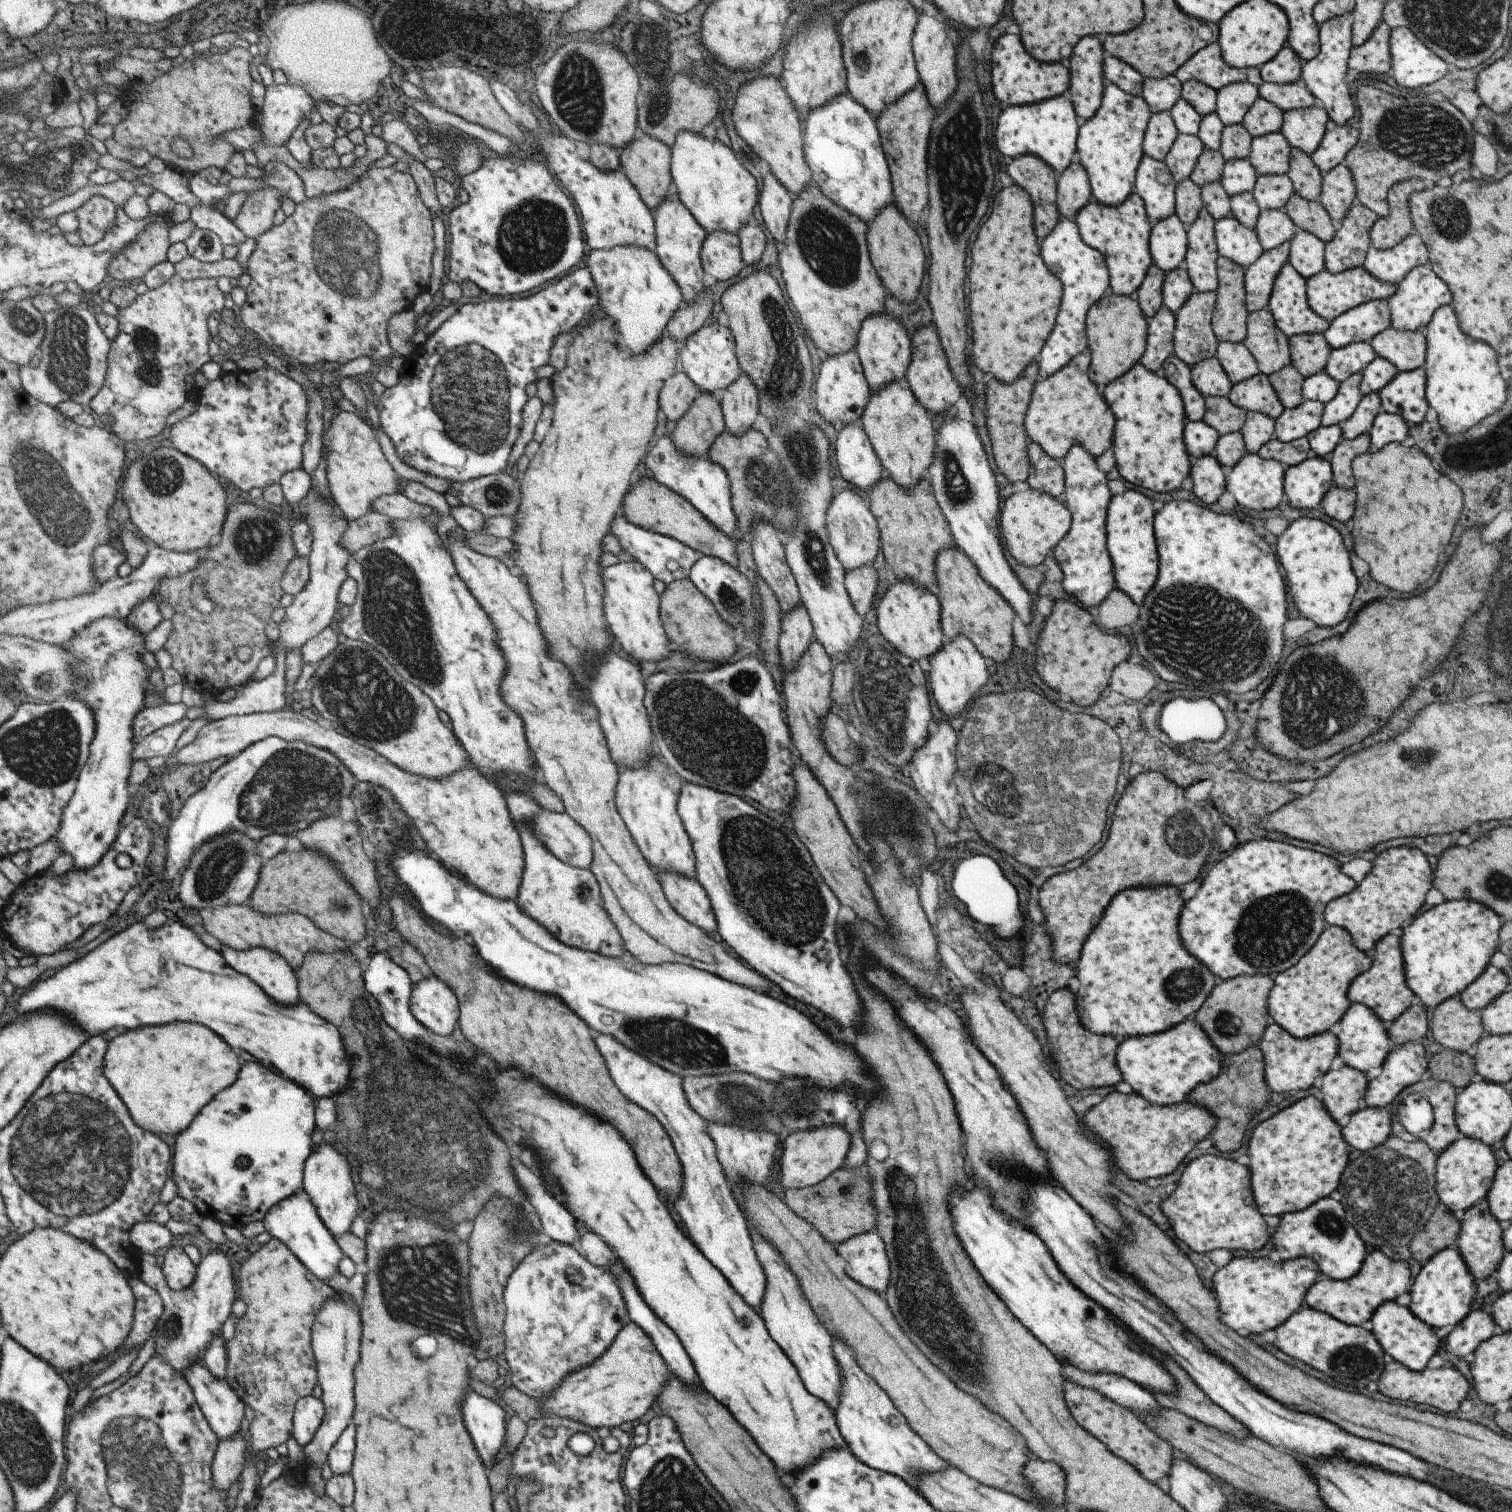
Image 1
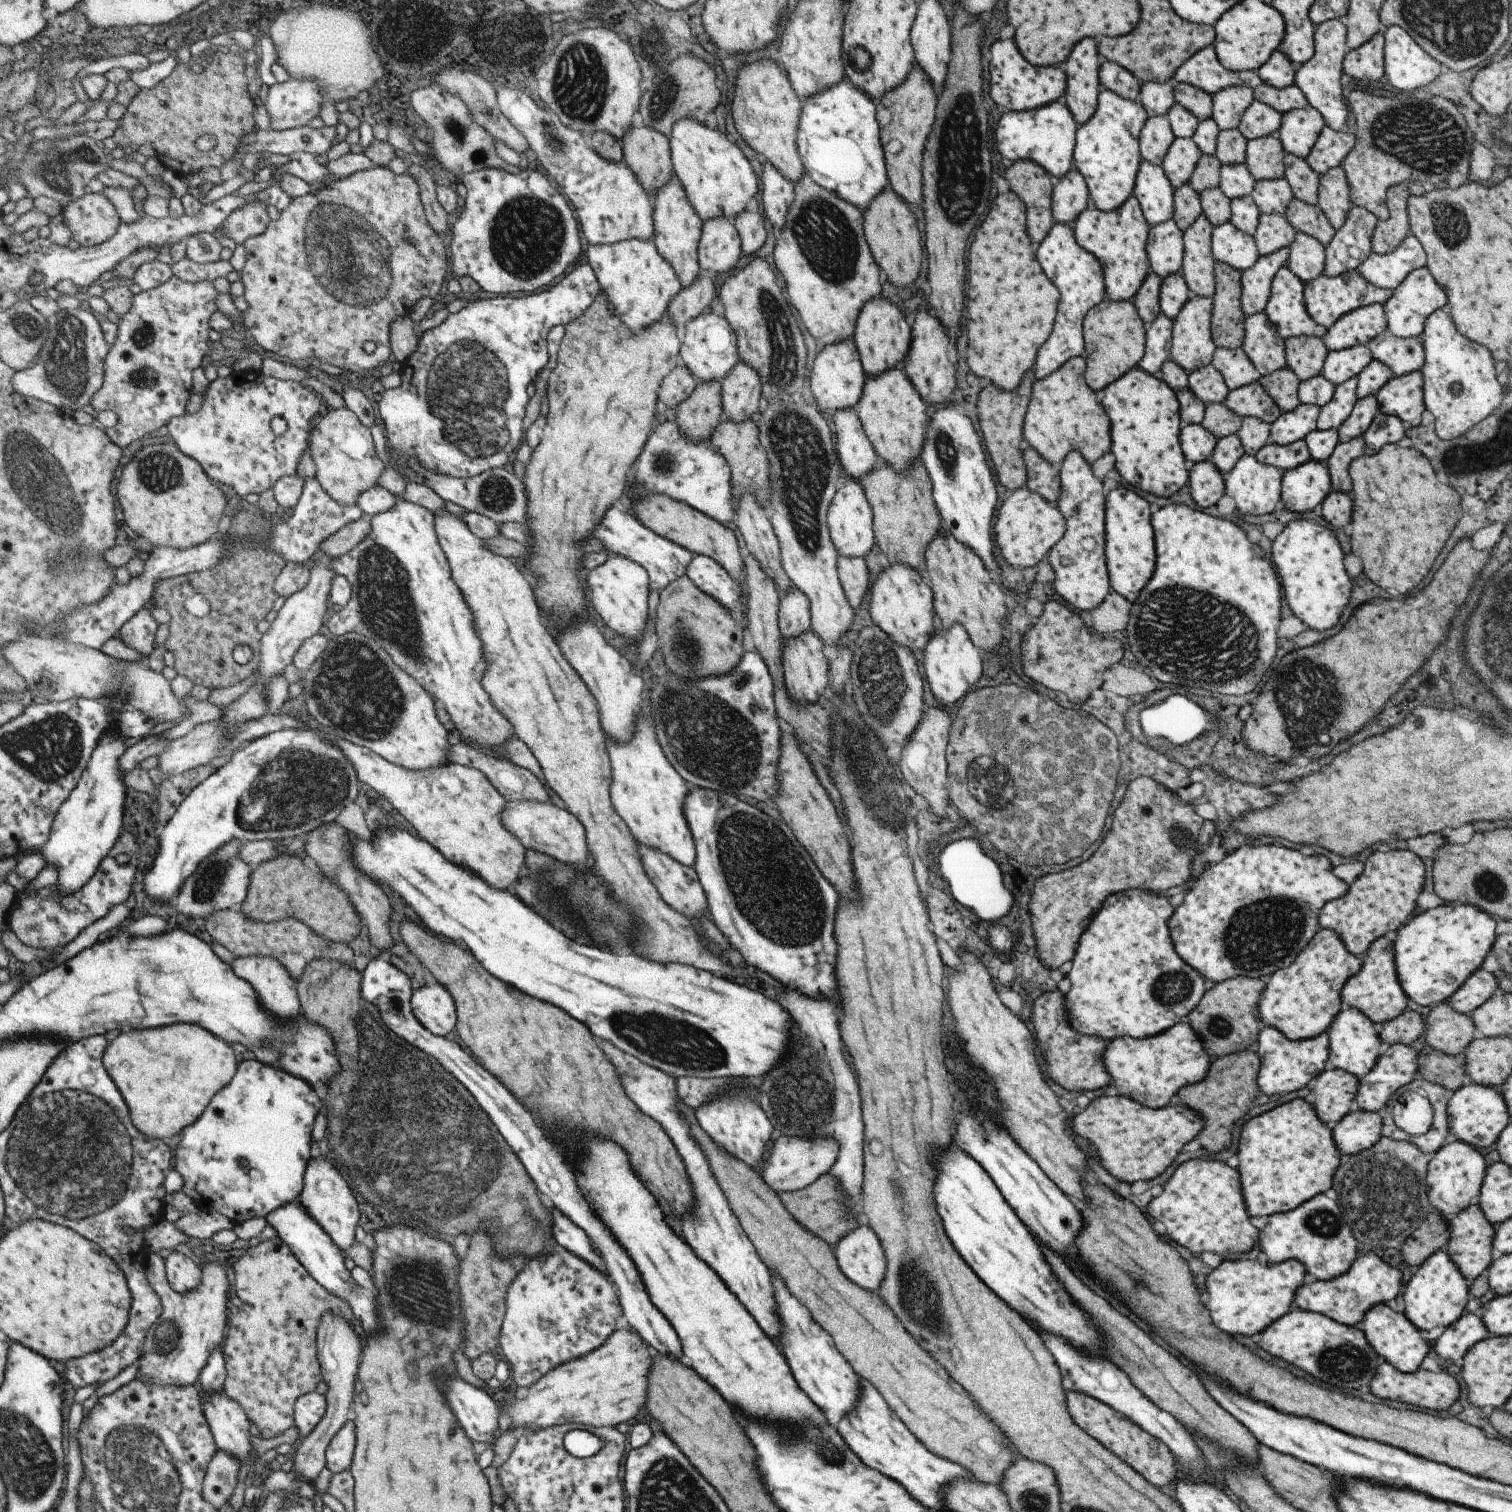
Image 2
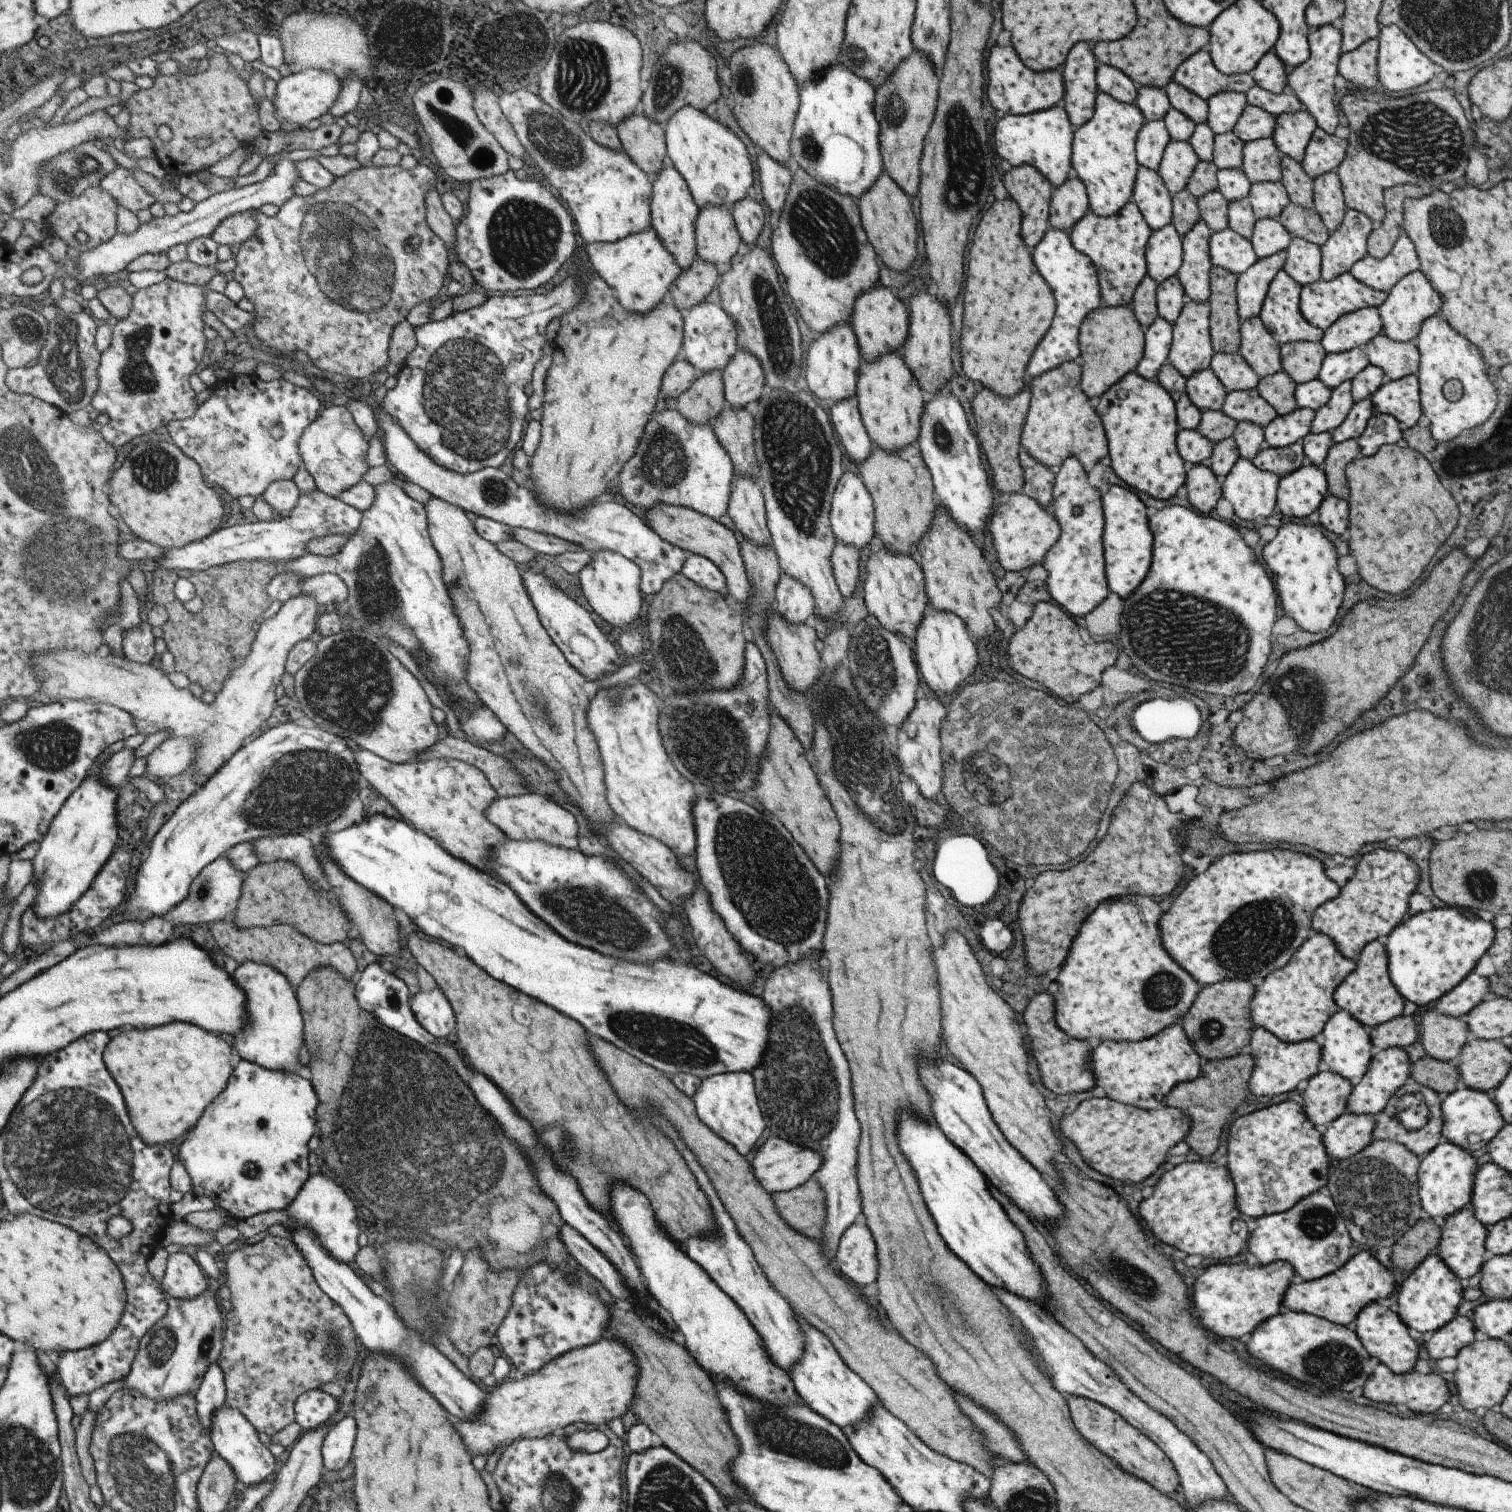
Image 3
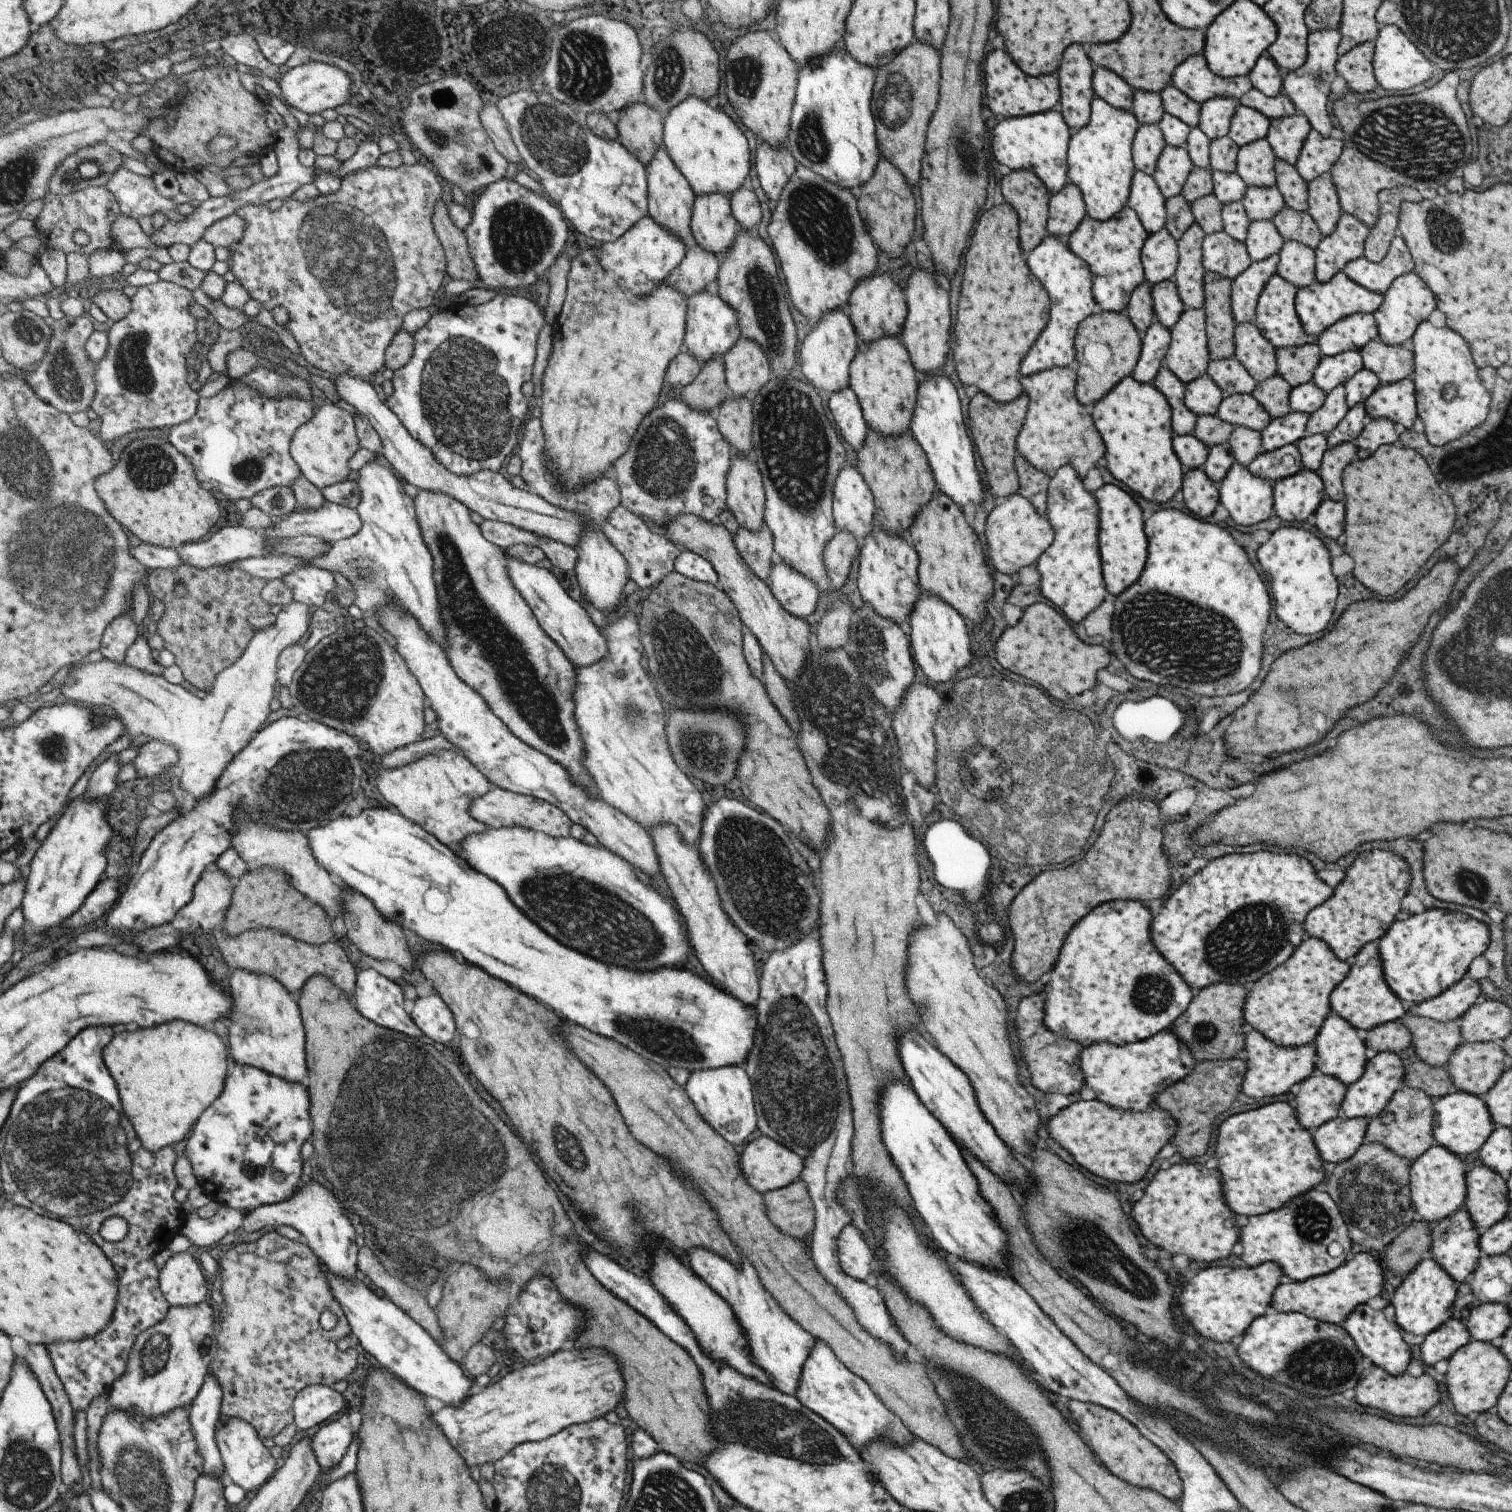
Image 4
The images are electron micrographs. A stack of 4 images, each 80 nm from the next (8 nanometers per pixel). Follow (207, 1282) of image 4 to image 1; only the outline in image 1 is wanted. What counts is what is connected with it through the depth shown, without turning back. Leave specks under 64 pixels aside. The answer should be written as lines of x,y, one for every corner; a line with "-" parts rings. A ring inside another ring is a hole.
180,1245
164,1251
162,1269
169,1286
176,1291
189,1288
198,1276
198,1266
193,1264
185,1248

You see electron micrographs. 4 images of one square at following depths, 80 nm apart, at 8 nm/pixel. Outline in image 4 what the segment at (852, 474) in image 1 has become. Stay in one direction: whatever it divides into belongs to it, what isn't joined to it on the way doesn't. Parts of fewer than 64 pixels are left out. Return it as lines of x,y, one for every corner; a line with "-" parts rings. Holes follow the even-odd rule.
847,387
832,393
827,400
827,406
835,429
839,430
841,438
857,452
866,439
868,426
862,417
855,393

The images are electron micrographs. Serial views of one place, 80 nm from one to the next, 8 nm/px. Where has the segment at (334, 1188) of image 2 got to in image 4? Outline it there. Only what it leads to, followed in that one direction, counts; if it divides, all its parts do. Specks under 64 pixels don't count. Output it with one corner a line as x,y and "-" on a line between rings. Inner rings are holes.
311,1181
289,1200
275,1203
265,1207
259,1207
257,1211
248,1213
245,1217
243,1228
245,1232
263,1230
267,1226
286,1226
296,1228
305,1235
309,1246
325,1264
325,1268
333,1271
336,1275
355,1280
361,1277
357,1270
357,1242
355,1242
355,1226
351,1218
347,1216
347,1210
343,1208
341,1200
327,1190
323,1184

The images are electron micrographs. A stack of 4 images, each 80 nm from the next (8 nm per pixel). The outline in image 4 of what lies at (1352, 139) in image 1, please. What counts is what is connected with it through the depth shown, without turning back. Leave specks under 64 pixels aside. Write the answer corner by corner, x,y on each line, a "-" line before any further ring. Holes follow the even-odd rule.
1311,129
1301,145
1294,164
1299,176
1308,183
1323,172
1327,172
1339,158
1342,146
1342,140
1322,137

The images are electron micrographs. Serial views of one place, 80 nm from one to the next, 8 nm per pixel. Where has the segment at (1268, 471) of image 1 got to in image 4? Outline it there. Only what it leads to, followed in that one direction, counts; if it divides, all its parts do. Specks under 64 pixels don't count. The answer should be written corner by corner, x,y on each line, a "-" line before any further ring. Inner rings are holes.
1233,462
1227,474
1220,480
1217,488
1218,502
1225,507
1233,522
1243,526
1253,526
1261,520
1267,520
1271,514
1272,486
1273,481
1258,477
1249,472
1246,466

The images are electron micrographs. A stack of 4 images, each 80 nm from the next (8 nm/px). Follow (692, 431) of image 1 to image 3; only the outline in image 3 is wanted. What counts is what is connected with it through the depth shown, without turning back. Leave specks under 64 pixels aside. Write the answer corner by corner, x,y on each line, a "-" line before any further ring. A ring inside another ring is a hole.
703,373
682,395
676,398
676,408
687,421
709,425
725,407
721,373

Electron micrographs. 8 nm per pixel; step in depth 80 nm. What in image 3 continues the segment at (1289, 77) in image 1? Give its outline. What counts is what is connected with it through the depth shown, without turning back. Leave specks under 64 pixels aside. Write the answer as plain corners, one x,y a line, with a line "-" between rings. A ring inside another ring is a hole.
1267,51
1251,70
1255,85
1277,94
1286,88
1287,68
1273,51

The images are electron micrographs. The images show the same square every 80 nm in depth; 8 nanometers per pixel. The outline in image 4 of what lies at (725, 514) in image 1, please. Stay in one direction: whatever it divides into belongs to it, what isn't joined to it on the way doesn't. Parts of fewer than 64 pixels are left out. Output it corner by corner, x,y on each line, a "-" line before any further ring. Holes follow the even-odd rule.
679,397
678,400
667,400
643,420
643,428
639,428
639,436
635,436
635,448
619,460
612,474
622,491
623,506
639,516
649,517
660,528
675,515
687,513
711,522
726,508
726,472
732,452
718,431
713,414
695,411

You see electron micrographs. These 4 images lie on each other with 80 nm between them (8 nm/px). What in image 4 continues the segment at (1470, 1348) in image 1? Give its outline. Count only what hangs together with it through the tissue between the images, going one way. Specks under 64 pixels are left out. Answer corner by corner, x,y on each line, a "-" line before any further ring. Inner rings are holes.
1449,1318
1439,1328
1425,1335
1419,1350
1421,1360
1433,1366
1439,1360
1448,1359
1470,1339
1463,1322

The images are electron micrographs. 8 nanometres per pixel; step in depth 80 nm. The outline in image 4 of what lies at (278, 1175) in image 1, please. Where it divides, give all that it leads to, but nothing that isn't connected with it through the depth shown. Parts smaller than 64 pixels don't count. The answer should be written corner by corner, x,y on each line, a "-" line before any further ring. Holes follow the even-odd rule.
236,1063
232,1069
230,1078
227,1079
227,1086
224,1088
223,1094
203,1113
198,1127
191,1133
184,1148
183,1154
192,1162
199,1185
206,1190
207,1194
216,1199
220,1205
229,1205
231,1208
240,1210
246,1215
257,1211
259,1207
289,1200
297,1193
297,1184
301,1183
301,1176
303,1176
304,1160
303,1156
301,1156
303,1144
305,1144
305,1141
311,1141
314,1134
314,1120
310,1113
311,1107
312,1098
306,1082
294,1083
263,1069

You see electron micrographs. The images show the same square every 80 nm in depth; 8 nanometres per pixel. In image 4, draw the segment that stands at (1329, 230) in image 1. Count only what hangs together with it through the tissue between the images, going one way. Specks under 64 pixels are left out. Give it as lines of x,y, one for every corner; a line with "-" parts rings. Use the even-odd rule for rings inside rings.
1283,206
1271,222
1285,241
1297,241
1314,249
1323,238
1318,226
1311,216
1308,216
1307,211
1296,211

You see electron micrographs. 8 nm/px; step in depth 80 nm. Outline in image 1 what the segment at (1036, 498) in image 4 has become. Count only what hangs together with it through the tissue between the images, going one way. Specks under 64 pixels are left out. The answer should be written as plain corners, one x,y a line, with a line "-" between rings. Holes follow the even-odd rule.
1031,440
1027,443
1027,454
1030,470
1026,482
1029,487
1061,499
1064,492
1062,465
1056,459
1045,454
1039,444

